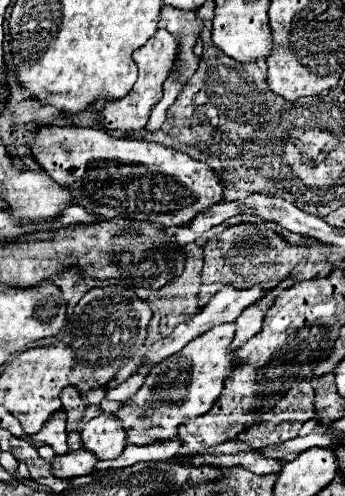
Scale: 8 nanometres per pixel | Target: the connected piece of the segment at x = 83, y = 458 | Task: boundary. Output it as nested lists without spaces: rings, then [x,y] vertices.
[[[76,449],[64,455],[56,455],[50,465],[52,465],[52,475],[56,475],[58,479],[72,479],[72,477],[90,475],[96,463],[98,459],[94,453],[86,449]]]

